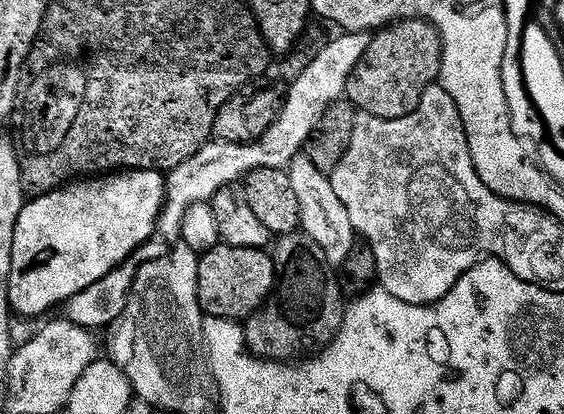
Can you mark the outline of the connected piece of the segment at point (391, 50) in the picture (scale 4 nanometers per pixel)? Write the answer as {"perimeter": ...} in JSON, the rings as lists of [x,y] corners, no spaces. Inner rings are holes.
{"perimeter":[[[406,17],[378,29],[368,41],[362,58],[347,76],[346,99],[358,110],[392,120],[412,113],[421,94],[440,72],[440,34],[423,17]]]}

